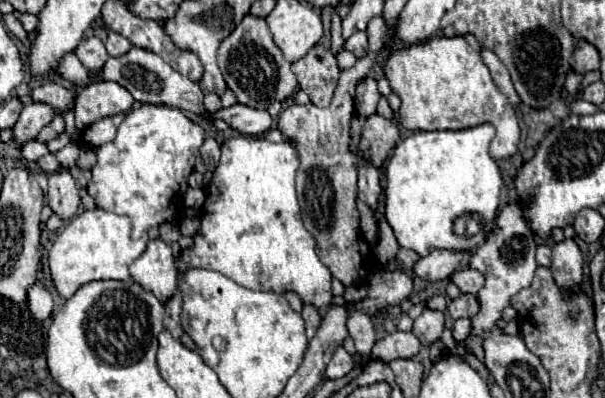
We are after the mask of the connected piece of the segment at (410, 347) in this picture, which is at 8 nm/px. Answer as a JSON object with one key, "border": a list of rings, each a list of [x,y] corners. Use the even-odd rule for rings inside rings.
{"border":[[[395,331],[373,345],[371,357],[385,363],[393,359],[411,359],[421,351],[421,341],[411,331]]]}

